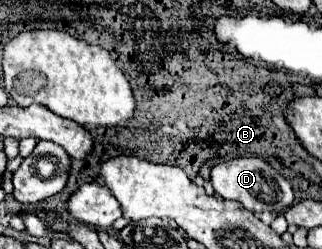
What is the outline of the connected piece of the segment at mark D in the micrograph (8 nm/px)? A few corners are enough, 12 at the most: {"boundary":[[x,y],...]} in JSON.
{"boundary":[[259,157],[215,165],[219,197],[253,213],[283,213],[291,183]]}

